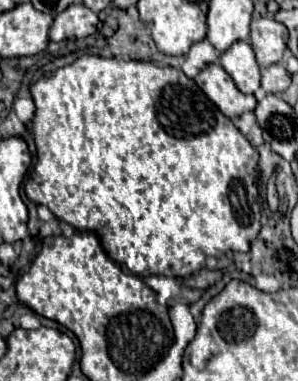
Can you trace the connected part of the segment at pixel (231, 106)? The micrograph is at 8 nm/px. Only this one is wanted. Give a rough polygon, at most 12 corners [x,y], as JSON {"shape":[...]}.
{"shape":[[221,65],[195,83],[227,117],[253,111],[257,99],[237,89]]}

